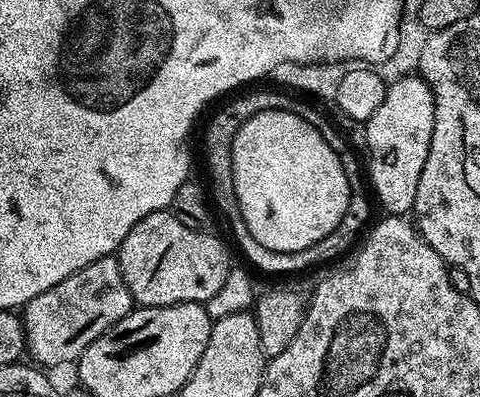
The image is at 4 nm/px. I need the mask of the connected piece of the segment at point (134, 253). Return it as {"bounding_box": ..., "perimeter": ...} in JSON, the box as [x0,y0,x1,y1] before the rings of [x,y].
{"bounding_box":[115,210,230,308],"perimeter":[[[168,210],[146,214],[146,218],[126,234],[115,253],[133,301],[141,308],[157,308],[182,302],[203,304],[214,298],[222,282],[226,282],[230,261],[227,246],[212,235],[211,231],[199,232],[182,226]]]}

